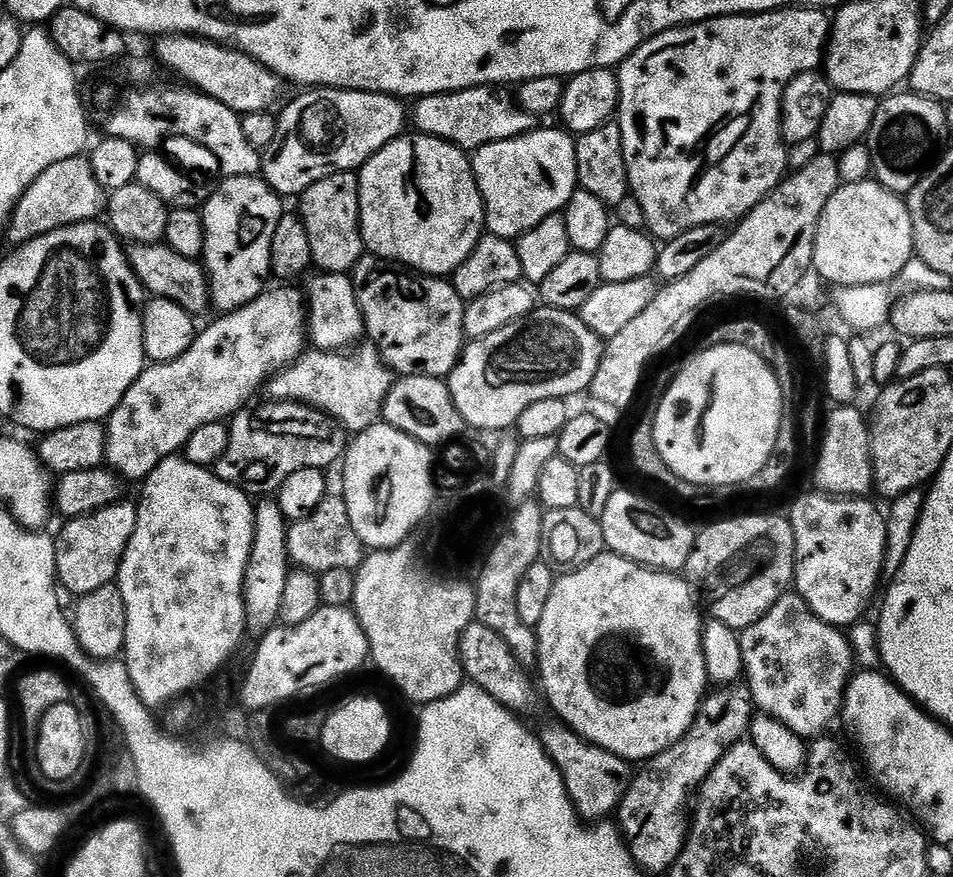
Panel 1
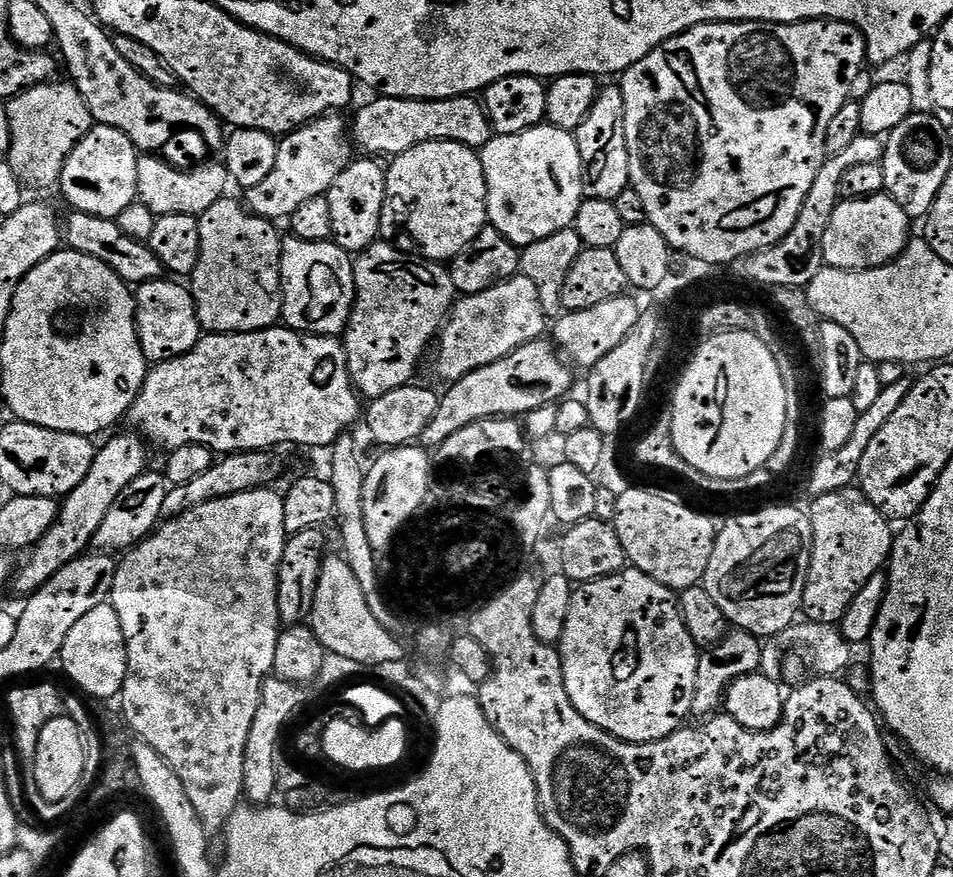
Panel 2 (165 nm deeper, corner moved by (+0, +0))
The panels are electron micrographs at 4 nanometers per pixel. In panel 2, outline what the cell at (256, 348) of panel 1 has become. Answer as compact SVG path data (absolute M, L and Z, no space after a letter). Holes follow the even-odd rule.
M128 432L122 433L121 436L111 436L107 437L109 440L105 442L104 448L103 444L97 447L96 457L84 481L63 497L60 515L52 529L31 549L32 561L28 564L28 577L24 580L28 590L41 588L49 578L58 574L58 570L62 570L65 561L81 555L87 549L84 547L89 547L96 527L100 525L106 510L114 504L120 491L146 471L147 464L144 463L148 460L149 449L145 441L139 435L131 436Z

